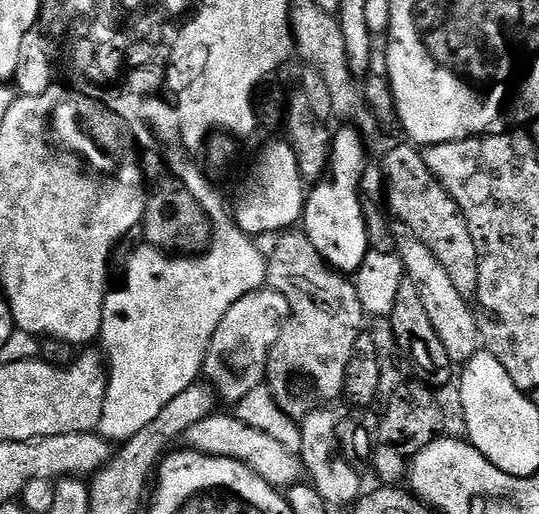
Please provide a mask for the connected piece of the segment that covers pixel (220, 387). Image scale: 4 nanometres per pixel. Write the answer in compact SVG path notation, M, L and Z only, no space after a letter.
M257 290L246 294L218 322L212 331L208 350L202 365L203 379L208 379L216 387L216 392L232 406L239 403L250 390L265 383L265 368L268 355L281 334L280 323L289 319L290 309L281 292Z

